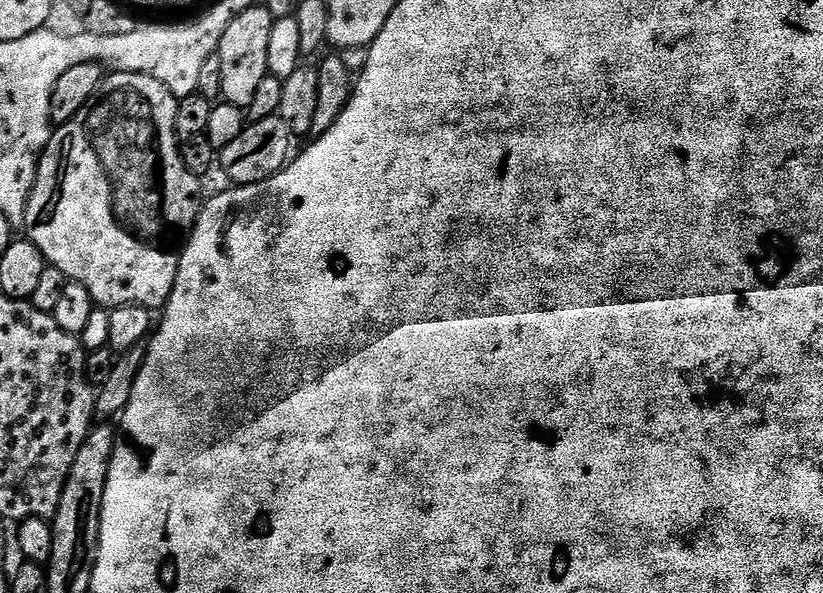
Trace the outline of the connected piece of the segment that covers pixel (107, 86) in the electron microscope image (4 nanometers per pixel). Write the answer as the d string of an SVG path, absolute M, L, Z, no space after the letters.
M123 70L113 72L116 72L113 76L112 73L105 75L104 83L96 92L92 103L87 104L73 120L59 125L53 131L50 142L41 152L36 181L24 211L23 231L26 233L26 239L34 246L38 246L38 250L51 267L62 270L62 274L69 281L76 281L86 288L92 296L93 305L104 310L111 310L127 304L136 304L140 308L160 310L167 304L170 294L174 290L182 245L191 233L196 217L200 215L202 207L200 184L202 184L202 180L201 177L188 172L180 157L180 144L176 135L177 96L162 82L158 82L158 78L150 78L146 74Z

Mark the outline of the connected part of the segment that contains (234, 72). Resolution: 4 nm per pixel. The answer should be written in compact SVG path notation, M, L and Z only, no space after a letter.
M253 6L242 10L226 26L226 34L222 34L222 42L216 47L216 56L222 58L222 86L220 96L235 108L247 110L250 102L254 102L254 93L262 83L262 78L270 75L267 66L267 51L273 17L265 6Z

